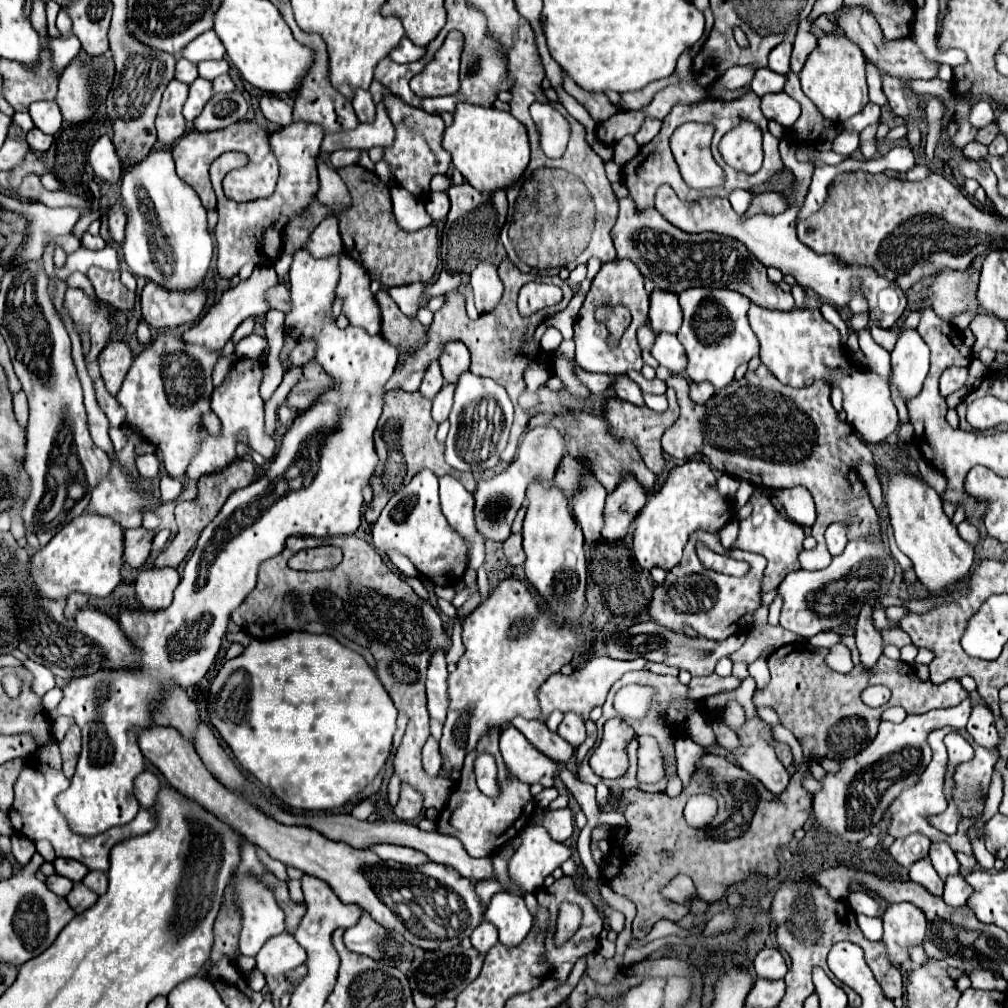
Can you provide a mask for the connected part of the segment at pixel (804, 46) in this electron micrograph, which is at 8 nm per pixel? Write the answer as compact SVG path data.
M799 29L795 43L793 43L793 55L791 55L791 71L799 73L805 65L805 59L809 57L809 53L817 47L817 37L807 31L807 29Z

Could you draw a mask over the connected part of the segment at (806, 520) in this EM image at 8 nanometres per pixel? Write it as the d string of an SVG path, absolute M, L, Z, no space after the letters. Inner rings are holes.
M805 487L779 489L775 497L783 505L787 517L791 517L795 523L803 527L811 527L815 523L815 503Z

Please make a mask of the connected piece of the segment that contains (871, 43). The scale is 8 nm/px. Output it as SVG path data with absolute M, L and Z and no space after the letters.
M853 9L853 11L839 11L837 13L837 25L841 27L841 31L853 39L865 53L865 57L875 63L879 69L883 69L887 75L891 77L899 77L899 79L933 79L937 73L937 65L929 59L925 59L925 55L919 51L919 47L909 39L897 39L897 41L885 41L883 33L879 29L877 19L863 9Z

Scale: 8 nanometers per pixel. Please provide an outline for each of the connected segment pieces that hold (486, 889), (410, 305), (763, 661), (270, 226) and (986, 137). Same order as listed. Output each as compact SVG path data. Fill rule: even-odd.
M495 879L477 883L477 895L481 897L483 905L487 905L487 903L489 903L489 899L493 897L493 893L497 893L497 891L503 891L503 885L501 885L499 881L495 881Z
M413 283L413 285L403 285L403 287L391 287L387 289L387 293L399 305L401 313L405 313L407 317L415 317L419 307L425 301L425 289L427 289L425 283Z
M759 657L748 667L751 677L755 679L755 685L757 685L757 691L763 689L767 683L769 683L769 669L767 665L767 657Z
M293 123L289 127L283 127L269 137L269 145L277 157L279 163L279 179L275 193L277 199L256 199L247 203L237 203L239 207L229 207L229 199L223 195L221 181L223 177L234 169L239 169L248 164L249 159L244 153L229 151L217 157L211 165L211 183L217 193L217 211L219 211L219 223L215 227L215 239L217 239L217 271L221 277L231 279L239 273L239 269L245 263L253 265L273 265L283 249L283 231L285 227L301 215L309 203L315 199L319 191L319 177L317 177L317 163L315 157L321 147L323 129L313 123Z
M991 123L991 125L987 125L987 127L983 127L983 129L979 129L979 131L977 131L975 141L977 141L977 143L981 143L981 145L989 145L989 143L991 143L995 137L999 137L999 135L1005 135L1005 133L1001 133L1001 131L999 131L997 123Z

